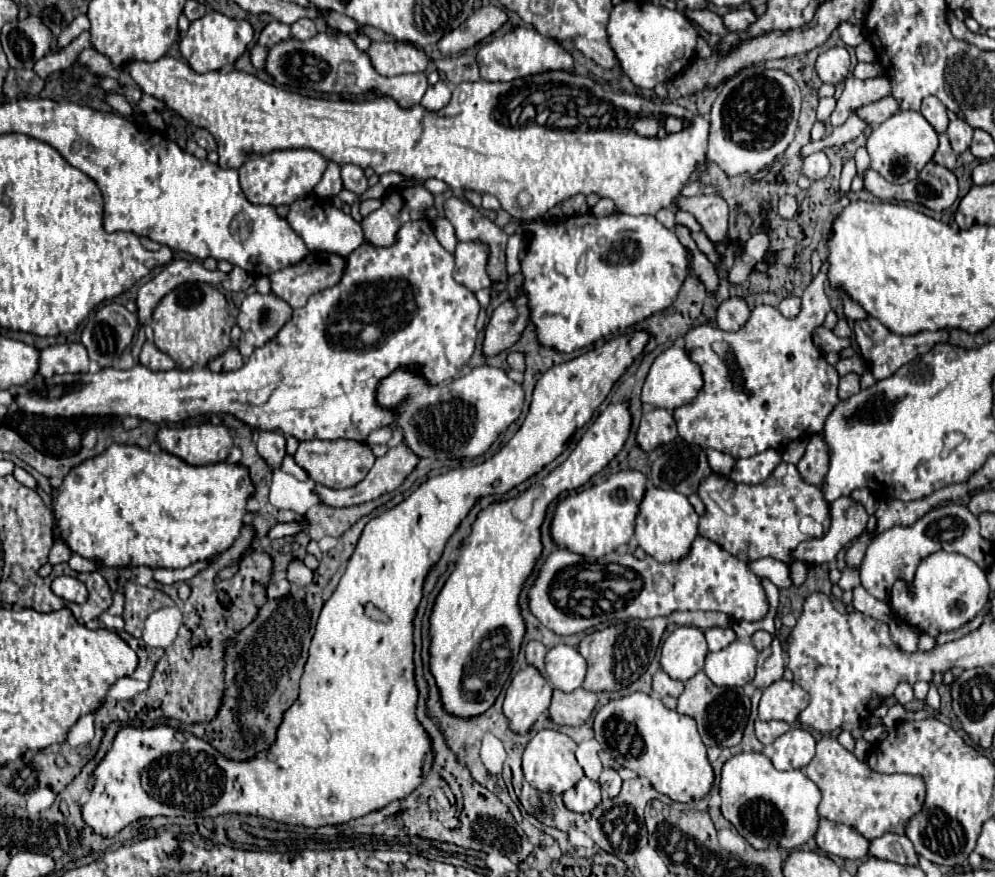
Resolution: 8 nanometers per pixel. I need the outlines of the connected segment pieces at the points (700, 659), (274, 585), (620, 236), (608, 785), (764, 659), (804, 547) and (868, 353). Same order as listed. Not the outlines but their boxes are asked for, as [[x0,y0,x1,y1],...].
[[661,627,707,681],[267,579,289,599],[521,215,689,353],[599,769,621,797],[751,639,785,689],[791,497,865,565],[853,317,947,381]]

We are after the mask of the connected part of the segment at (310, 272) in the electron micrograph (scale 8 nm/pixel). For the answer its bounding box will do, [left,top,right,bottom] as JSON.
[271,253,345,309]

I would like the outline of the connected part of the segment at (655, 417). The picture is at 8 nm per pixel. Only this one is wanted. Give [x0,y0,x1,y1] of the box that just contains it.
[635,409,677,451]

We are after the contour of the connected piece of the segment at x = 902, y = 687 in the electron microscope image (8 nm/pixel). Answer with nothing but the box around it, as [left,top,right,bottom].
[893,683,913,705]

